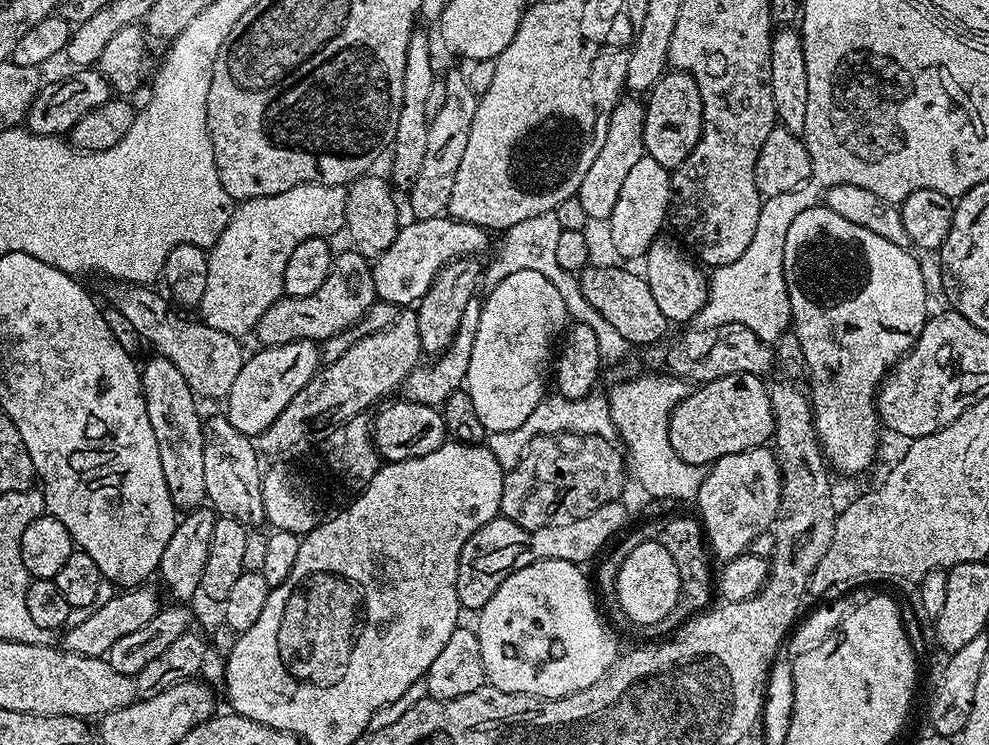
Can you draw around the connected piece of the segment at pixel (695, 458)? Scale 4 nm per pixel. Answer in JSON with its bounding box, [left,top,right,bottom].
[668,374,774,466]

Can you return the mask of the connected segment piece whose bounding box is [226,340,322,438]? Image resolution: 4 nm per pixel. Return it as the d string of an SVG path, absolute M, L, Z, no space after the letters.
M299 340L289 344L264 346L245 359L242 370L238 370L238 379L230 386L230 394L226 401L226 415L234 430L242 430L242 434L253 438L260 435L282 410L286 410L286 402L310 382L315 372L322 367L322 352L313 341Z

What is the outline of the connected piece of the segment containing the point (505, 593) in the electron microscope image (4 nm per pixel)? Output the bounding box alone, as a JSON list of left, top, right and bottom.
[474,560,618,700]

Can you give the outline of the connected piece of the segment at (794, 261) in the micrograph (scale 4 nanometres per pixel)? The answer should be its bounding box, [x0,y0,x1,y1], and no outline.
[784,206,930,476]

